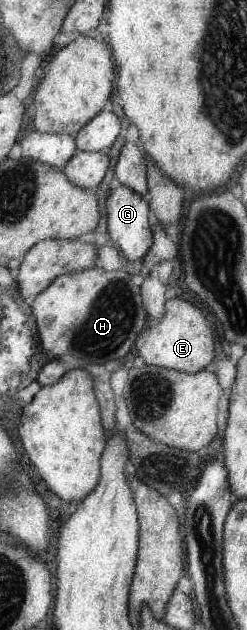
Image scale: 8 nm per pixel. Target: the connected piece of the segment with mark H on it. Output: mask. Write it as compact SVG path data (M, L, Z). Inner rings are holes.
M92 267L62 275L32 302L43 351L54 359L71 354L84 364L92 365L126 356L146 324L143 298L140 287L132 284L126 270L107 271ZM132 316L138 316L138 324L134 324Z

